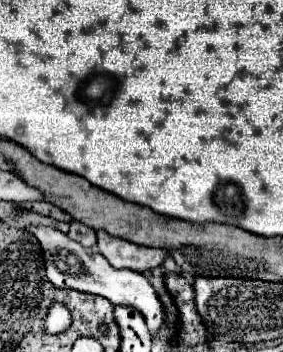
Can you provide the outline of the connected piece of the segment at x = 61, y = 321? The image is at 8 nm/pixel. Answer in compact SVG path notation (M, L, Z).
M54 301L54 303L48 307L46 319L44 319L44 331L46 331L48 335L58 335L58 333L64 333L70 325L72 325L70 309L68 309L64 303Z

